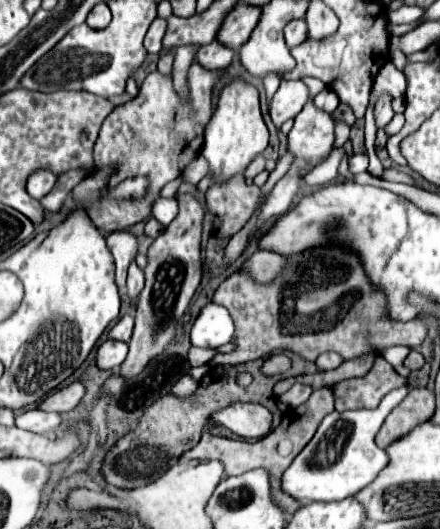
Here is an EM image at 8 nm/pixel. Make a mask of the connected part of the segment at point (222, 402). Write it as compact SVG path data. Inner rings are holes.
M262 359L242 363L242 365L216 365L200 379L200 387L196 389L194 395L190 397L176 397L176 395L166 395L160 397L156 403L152 403L146 411L144 417L134 433L128 433L124 439L120 439L112 449L106 451L106 459L102 465L104 477L110 485L122 487L122 489L136 489L142 485L148 485L150 481L156 481L166 469L170 469L172 463L176 463L182 453L190 451L194 445L198 445L202 427L208 423L210 415L214 411L220 411L228 407L234 401L250 401L250 403L262 403L266 409L274 415L274 427L280 425L282 421L282 411L276 405L274 399L274 385L282 379L282 375L270 377L264 375L262 371ZM240 373L250 373L254 381L248 387L242 387L236 383L236 377Z

